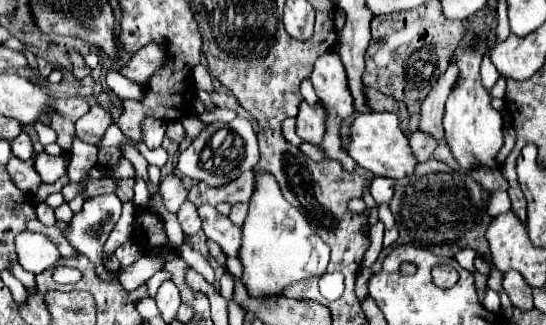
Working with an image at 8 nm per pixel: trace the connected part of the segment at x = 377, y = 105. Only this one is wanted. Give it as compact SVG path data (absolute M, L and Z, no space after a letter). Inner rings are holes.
M364 88L364 96L366 96L366 100L368 100L368 106L374 110L374 112L394 112L394 114L398 114L398 118L400 118L400 128L406 132L408 130L408 110L404 108L404 104L402 102L398 102L398 100L392 100L392 98L388 98L388 96L384 96L384 94L378 94L376 90L370 90L370 88Z

